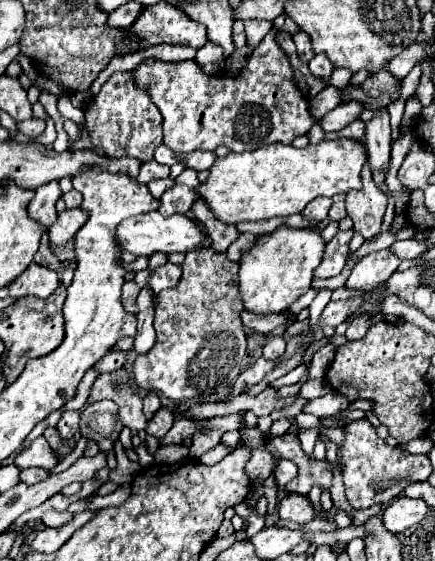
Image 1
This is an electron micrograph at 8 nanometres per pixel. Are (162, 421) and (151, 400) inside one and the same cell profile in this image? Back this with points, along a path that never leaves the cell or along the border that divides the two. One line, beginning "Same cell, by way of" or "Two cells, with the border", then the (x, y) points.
Two cells, with the border (149, 420), (152, 419), (152, 417), (163, 406)

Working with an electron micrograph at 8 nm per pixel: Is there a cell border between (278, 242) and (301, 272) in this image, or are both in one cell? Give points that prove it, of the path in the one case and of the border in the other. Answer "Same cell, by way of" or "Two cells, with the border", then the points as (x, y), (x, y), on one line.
Same cell, by way of (274, 267)

